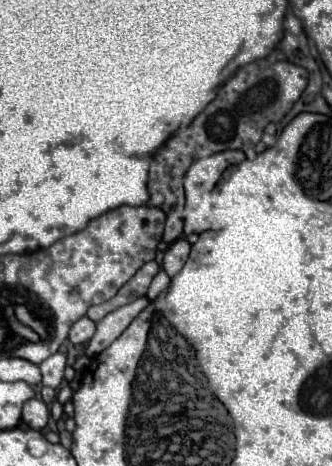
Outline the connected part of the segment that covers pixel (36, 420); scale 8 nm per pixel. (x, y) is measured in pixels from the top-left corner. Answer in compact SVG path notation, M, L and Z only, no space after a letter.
M31 398L25 402L25 406L22 409L22 422L25 422L27 426L35 428L35 430L41 430L47 426L47 420L49 420L49 408L45 406L43 400L37 400L37 398Z

